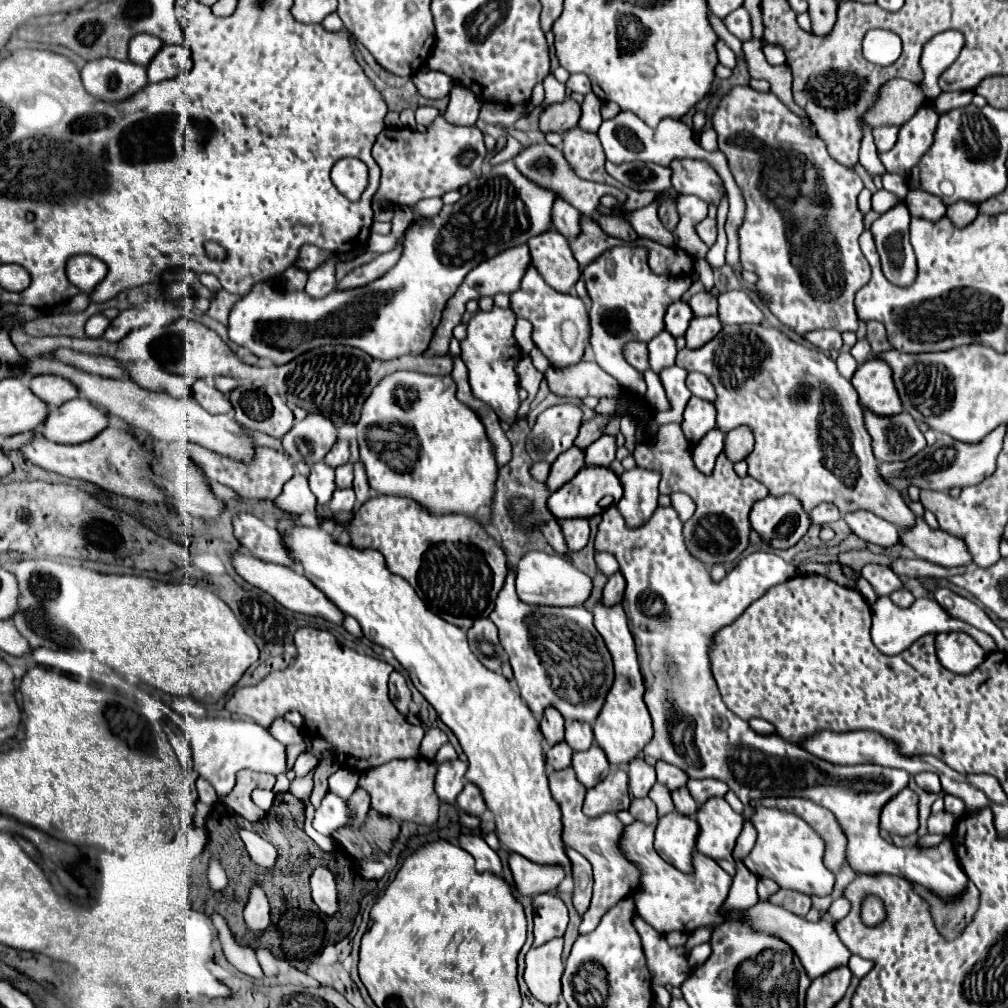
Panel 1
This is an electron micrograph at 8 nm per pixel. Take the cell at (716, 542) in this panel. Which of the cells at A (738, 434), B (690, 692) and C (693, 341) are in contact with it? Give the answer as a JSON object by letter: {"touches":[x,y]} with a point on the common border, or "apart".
{"A":{"touches":[727,458]},"B":{"touches":[688,552]},"C":"apart"}

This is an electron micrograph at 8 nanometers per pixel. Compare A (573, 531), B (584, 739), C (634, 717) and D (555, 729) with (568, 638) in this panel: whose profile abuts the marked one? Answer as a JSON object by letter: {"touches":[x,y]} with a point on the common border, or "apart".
{"A":"apart","B":{"touches":[579,721]},"C":{"touches":[611,685]},"D":{"touches":[557,710]}}

